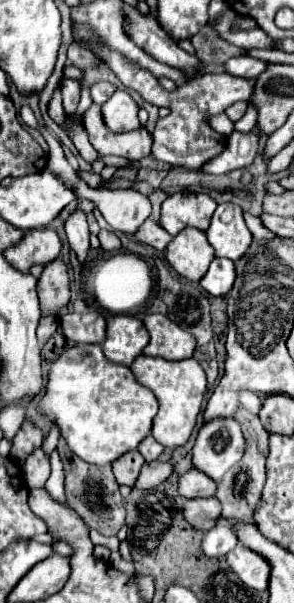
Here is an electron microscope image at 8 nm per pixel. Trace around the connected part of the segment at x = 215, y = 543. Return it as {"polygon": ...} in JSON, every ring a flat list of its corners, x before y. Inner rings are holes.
{"polygon":[[218,523,204,533,200,551,206,557,220,557,220,555,226,555,230,549,234,549,236,545,238,545,238,539,234,537,232,529,226,523]]}

